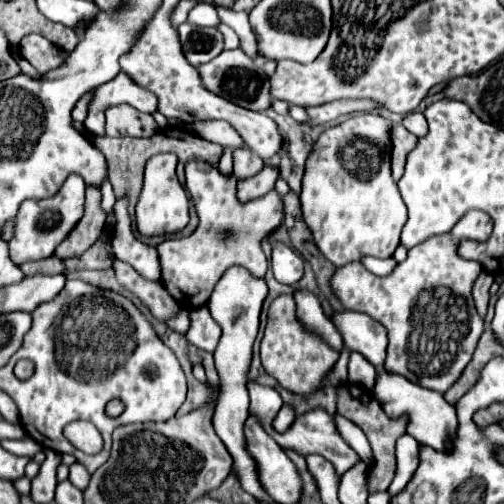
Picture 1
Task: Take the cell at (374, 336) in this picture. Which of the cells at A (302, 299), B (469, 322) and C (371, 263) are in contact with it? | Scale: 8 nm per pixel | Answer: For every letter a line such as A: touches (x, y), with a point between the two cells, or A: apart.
A: touches (338, 330)
B: touches (380, 324)
C: apart

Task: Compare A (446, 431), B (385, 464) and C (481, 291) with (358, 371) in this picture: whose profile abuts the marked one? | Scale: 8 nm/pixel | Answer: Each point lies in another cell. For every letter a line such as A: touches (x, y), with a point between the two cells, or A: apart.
A: touches (375, 378)
B: touches (360, 386)
C: apart

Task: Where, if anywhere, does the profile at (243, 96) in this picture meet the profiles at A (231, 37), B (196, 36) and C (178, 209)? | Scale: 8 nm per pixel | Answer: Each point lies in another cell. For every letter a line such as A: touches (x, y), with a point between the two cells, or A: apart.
A: touches (232, 49)
B: touches (212, 59)
C: apart

